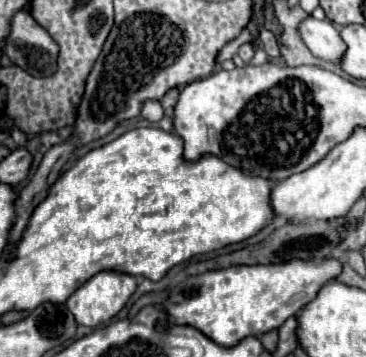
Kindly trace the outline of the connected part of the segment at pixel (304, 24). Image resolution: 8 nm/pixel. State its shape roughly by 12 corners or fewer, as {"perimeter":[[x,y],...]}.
{"perimeter":[[328,18],[298,24],[314,56],[340,62],[346,50]]}

